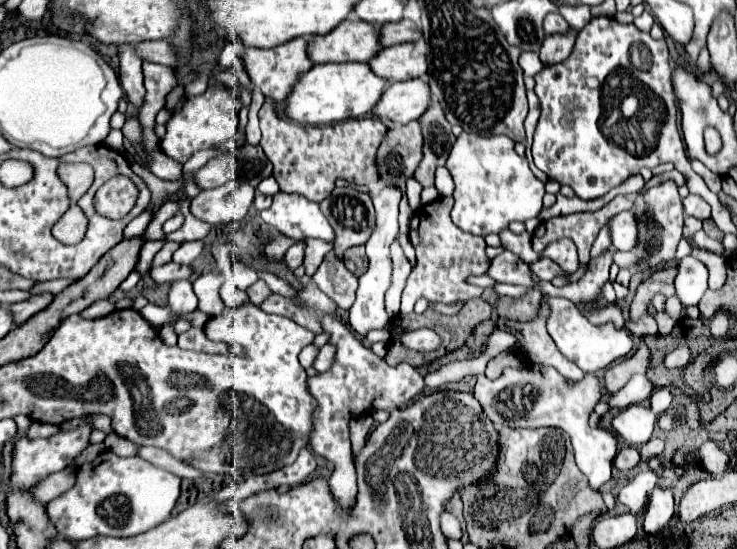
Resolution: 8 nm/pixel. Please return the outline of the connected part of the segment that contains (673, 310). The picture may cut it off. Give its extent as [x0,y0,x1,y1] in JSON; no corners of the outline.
[665,295,682,320]

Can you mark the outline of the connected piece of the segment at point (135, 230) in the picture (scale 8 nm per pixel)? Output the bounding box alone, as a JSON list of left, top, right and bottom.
[124,210,152,240]

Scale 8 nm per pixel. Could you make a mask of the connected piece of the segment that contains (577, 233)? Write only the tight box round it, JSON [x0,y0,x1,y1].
[532,196,634,258]

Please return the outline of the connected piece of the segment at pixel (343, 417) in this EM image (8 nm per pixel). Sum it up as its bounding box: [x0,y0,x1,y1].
[308,316,424,512]

